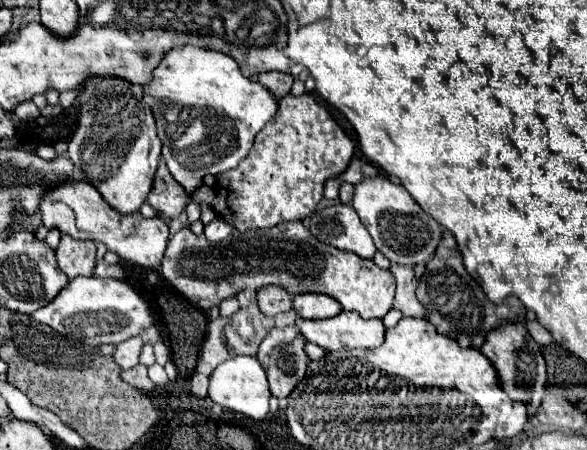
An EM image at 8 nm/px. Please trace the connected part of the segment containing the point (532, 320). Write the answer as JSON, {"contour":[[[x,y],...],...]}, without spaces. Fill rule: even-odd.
{"contour":[[[527,312],[527,322],[525,322],[525,326],[527,326],[529,336],[531,336],[539,346],[547,346],[547,344],[553,342],[551,334],[537,322],[537,318],[535,318],[533,312]]]}

